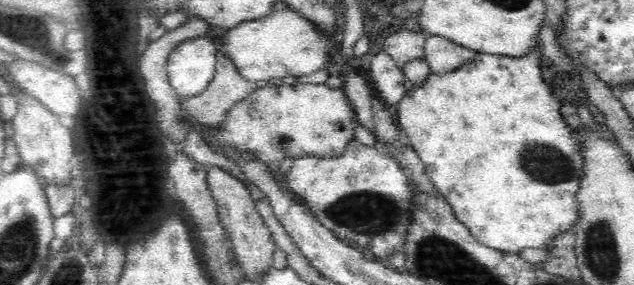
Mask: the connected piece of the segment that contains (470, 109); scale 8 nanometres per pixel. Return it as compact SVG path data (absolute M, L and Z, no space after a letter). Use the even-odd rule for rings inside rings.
M537 43L535 50L522 57L506 57L504 55L488 55L477 52L477 55L457 70L444 75L430 72L429 76L421 86L414 86L405 93L405 96L397 103L397 122L402 127L404 140L409 142L417 153L420 161L424 164L426 175L434 184L435 189L442 194L446 201L452 206L454 215L463 223L471 234L482 245L505 251L511 254L518 254L526 248L552 247L553 239L564 230L572 228L575 231L575 221L578 219L577 191L583 174L583 157L581 157L581 143L573 129L566 124L565 116L561 112L564 107L558 98L552 95L552 90L546 82L545 69L546 61L543 56L543 47Z

